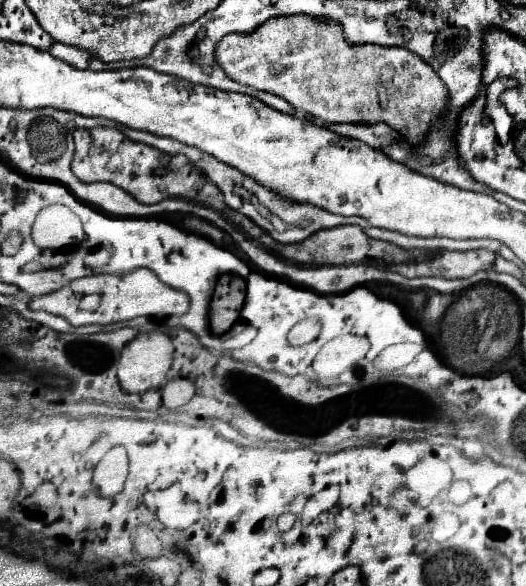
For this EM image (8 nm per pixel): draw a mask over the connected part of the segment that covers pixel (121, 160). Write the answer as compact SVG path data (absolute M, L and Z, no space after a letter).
M94 127L94 129L74 129L74 159L72 171L84 183L106 181L112 183L142 203L162 201L162 165L172 165L170 155L154 155L154 147L130 141L122 131L114 127Z

